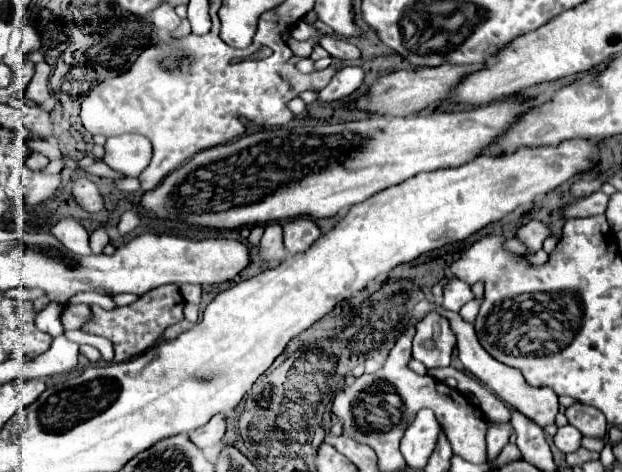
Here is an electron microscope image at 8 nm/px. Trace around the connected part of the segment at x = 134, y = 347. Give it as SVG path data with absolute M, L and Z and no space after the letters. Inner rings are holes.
M166 284L162 288L154 288L154 292L148 292L146 296L140 296L136 302L128 306L118 306L114 310L92 306L92 312L94 316L84 326L84 330L108 338L114 344L114 352L116 352L114 362L126 362L152 348L168 326L184 320L184 298L176 284Z

